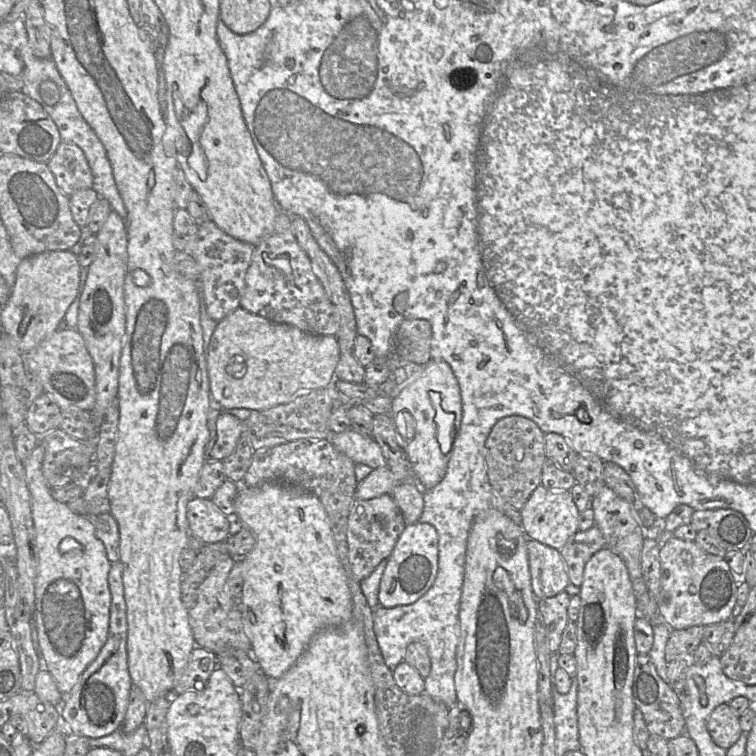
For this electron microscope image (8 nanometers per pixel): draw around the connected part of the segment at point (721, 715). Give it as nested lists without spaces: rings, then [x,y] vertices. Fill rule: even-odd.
[[[721,704],[710,713],[707,731],[717,746],[727,750],[736,743],[742,733],[739,716],[728,704]]]

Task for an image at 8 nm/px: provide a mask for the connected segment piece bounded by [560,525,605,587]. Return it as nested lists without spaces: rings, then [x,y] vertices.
[[[596,525],[586,531],[578,530],[568,539],[560,549],[560,554],[570,583],[577,587],[581,586],[586,563],[604,547],[605,538]]]

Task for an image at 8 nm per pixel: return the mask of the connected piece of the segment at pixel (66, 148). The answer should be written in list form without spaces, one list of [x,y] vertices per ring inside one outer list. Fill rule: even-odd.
[[[62,141],[47,166],[65,195],[71,196],[81,189],[92,189],[91,169],[84,152],[75,144]]]

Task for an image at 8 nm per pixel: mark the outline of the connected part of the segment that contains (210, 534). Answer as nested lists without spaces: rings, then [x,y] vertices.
[[[193,497],[187,506],[191,536],[204,544],[224,542],[237,533],[232,517],[225,516],[211,499]]]

